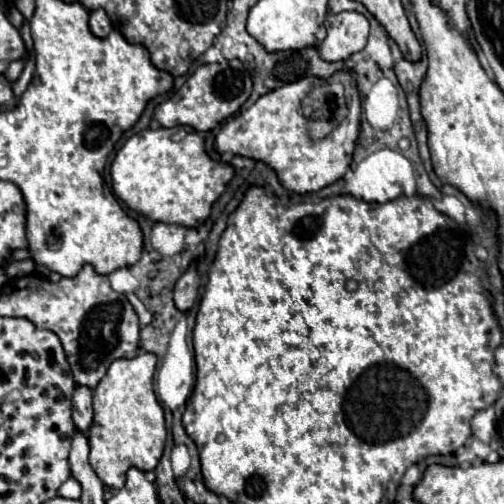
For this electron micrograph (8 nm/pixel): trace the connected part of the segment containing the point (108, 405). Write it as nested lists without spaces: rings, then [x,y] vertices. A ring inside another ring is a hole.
[[[139,352],[135,358],[117,360],[109,366],[105,378],[97,384],[93,396],[95,418],[87,432],[89,436],[89,464],[105,486],[119,490],[125,484],[127,468],[149,472],[157,466],[165,446],[165,418],[163,408],[153,392],[153,372],[157,356]]]

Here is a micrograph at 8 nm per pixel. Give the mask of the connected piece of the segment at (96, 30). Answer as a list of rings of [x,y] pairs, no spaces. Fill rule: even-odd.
[[[95,10],[95,12],[91,12],[89,26],[91,26],[91,32],[93,32],[95,36],[99,36],[99,38],[105,38],[105,36],[113,30],[111,20],[109,20],[109,16],[105,14],[105,10]]]

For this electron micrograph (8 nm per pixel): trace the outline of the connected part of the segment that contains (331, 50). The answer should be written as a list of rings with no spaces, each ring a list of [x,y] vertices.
[[[359,12],[327,14],[325,28],[327,38],[319,46],[319,56],[327,62],[347,60],[351,54],[363,50],[367,44],[369,22]]]

